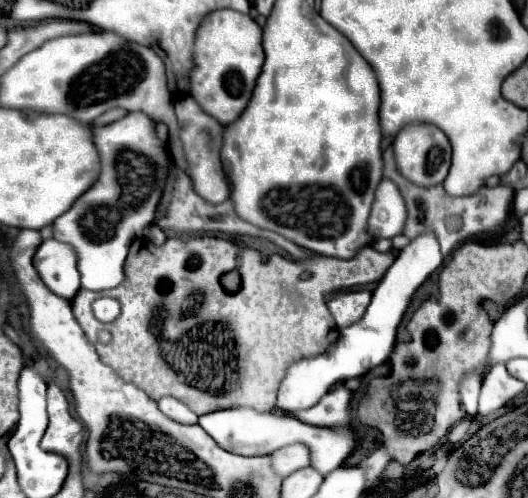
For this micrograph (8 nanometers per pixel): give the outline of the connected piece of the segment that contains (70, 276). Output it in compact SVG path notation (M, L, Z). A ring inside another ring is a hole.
M43 240L39 250L35 252L35 268L43 278L43 284L59 294L61 298L73 298L79 290L79 272L77 272L77 258L75 250L69 244Z

